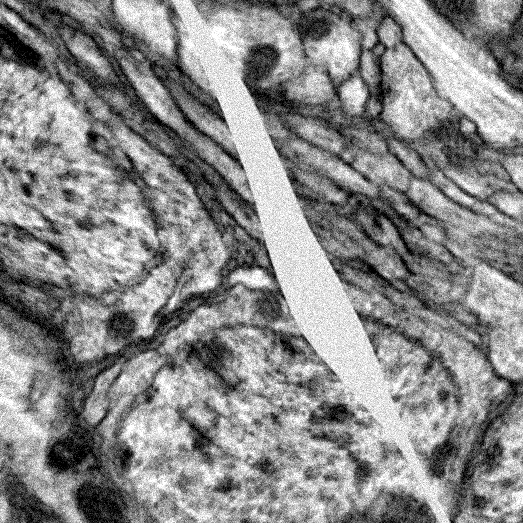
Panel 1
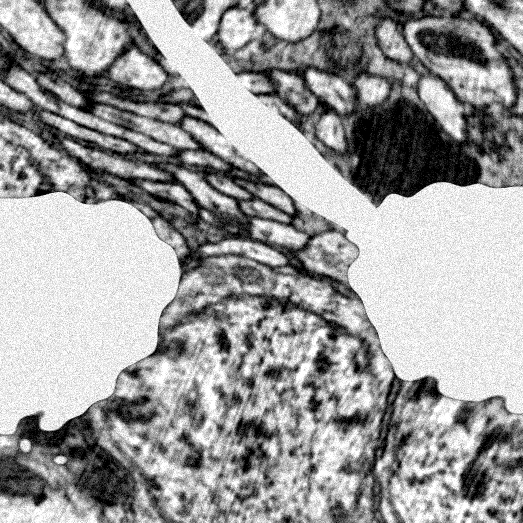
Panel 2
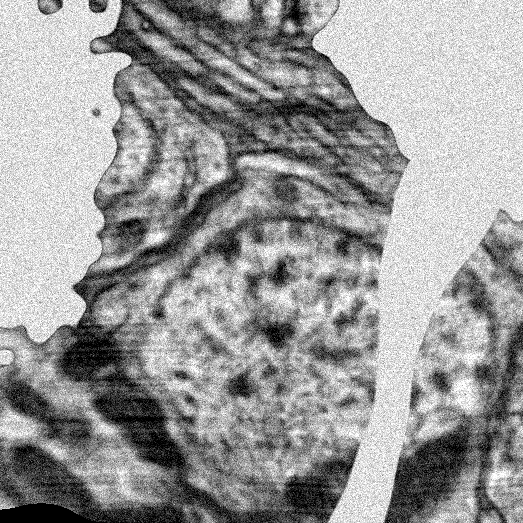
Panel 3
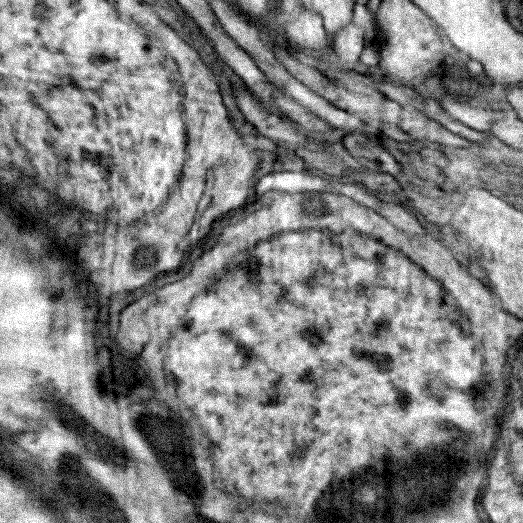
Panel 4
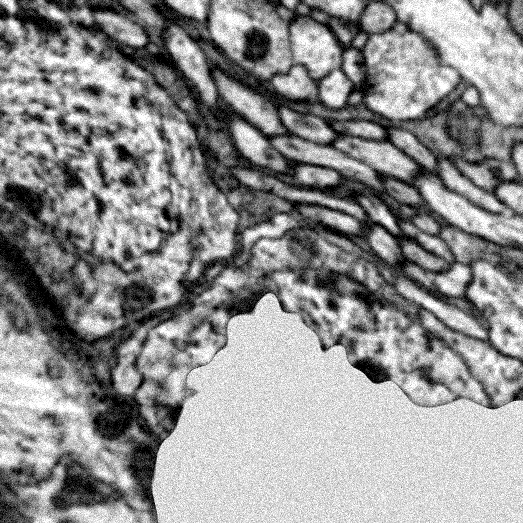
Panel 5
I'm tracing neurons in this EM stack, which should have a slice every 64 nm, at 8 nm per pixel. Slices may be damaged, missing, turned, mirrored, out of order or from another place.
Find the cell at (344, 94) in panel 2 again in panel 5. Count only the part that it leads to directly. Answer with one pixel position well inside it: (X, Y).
(488, 175)

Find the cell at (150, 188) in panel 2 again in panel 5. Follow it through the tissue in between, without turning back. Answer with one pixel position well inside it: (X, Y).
(348, 226)

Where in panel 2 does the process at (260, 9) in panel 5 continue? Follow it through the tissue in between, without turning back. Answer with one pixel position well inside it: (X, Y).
(95, 43)

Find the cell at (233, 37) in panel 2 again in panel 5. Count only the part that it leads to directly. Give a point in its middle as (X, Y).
(335, 89)

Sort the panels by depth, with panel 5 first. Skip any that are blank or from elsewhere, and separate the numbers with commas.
5, 1, 4, 3, 2

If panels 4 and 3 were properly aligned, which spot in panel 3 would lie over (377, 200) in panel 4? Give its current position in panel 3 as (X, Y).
(332, 184)

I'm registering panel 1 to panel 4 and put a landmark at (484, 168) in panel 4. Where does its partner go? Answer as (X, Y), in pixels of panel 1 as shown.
(479, 236)

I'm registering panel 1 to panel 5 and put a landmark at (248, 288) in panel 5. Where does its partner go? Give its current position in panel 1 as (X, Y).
(210, 332)

